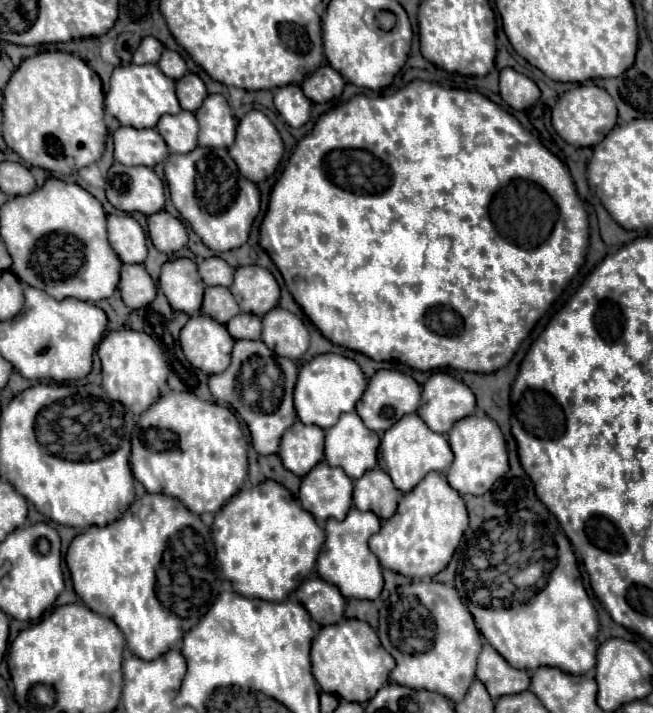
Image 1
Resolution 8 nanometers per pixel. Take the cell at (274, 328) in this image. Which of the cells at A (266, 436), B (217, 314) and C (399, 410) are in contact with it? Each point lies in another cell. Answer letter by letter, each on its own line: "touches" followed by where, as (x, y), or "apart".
A: touches (276, 353)
B: apart
C: apart

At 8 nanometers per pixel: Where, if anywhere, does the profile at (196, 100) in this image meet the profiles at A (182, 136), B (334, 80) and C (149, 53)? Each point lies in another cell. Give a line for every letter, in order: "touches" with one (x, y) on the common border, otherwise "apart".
A: touches (188, 110)
B: apart
C: apart

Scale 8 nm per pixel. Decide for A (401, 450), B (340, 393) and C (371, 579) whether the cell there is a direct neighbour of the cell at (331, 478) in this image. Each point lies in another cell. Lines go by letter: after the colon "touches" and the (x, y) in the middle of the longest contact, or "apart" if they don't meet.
A: apart
B: apart
C: touches (339, 519)

